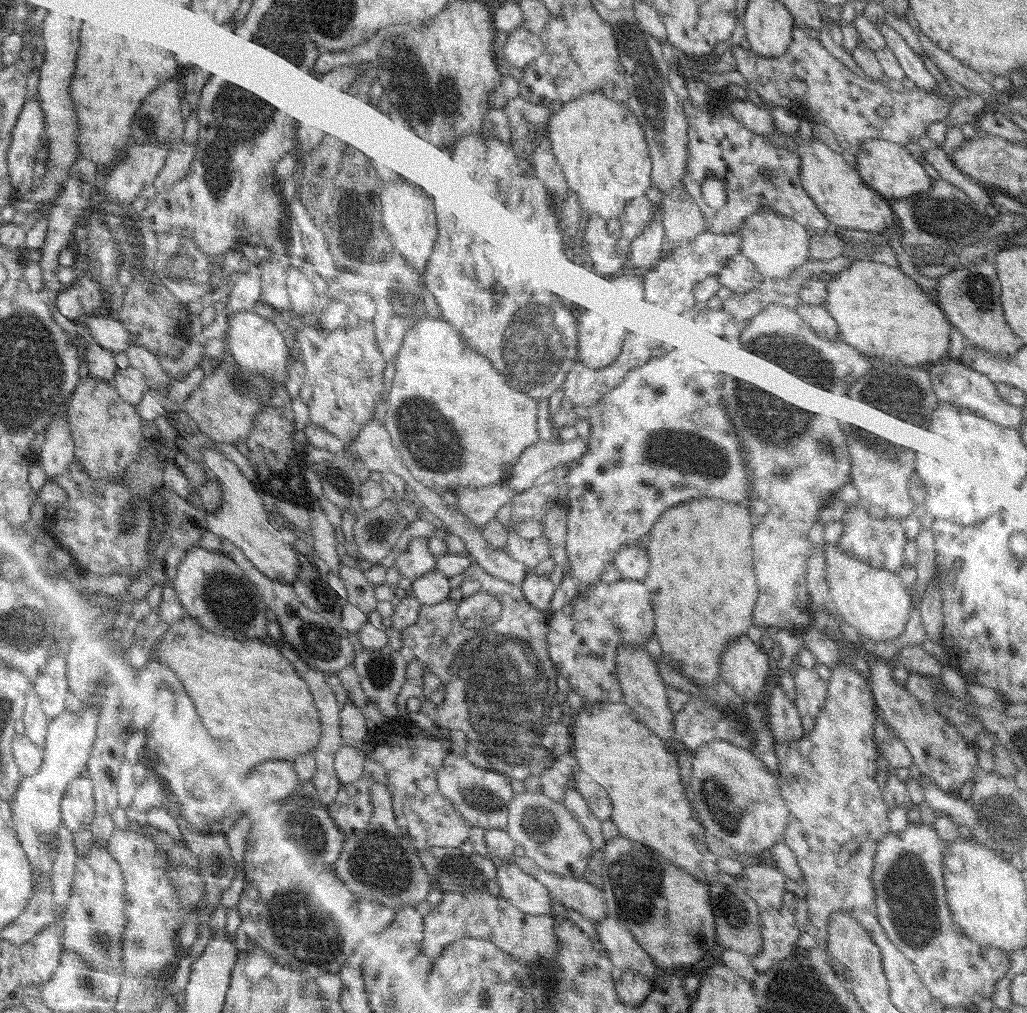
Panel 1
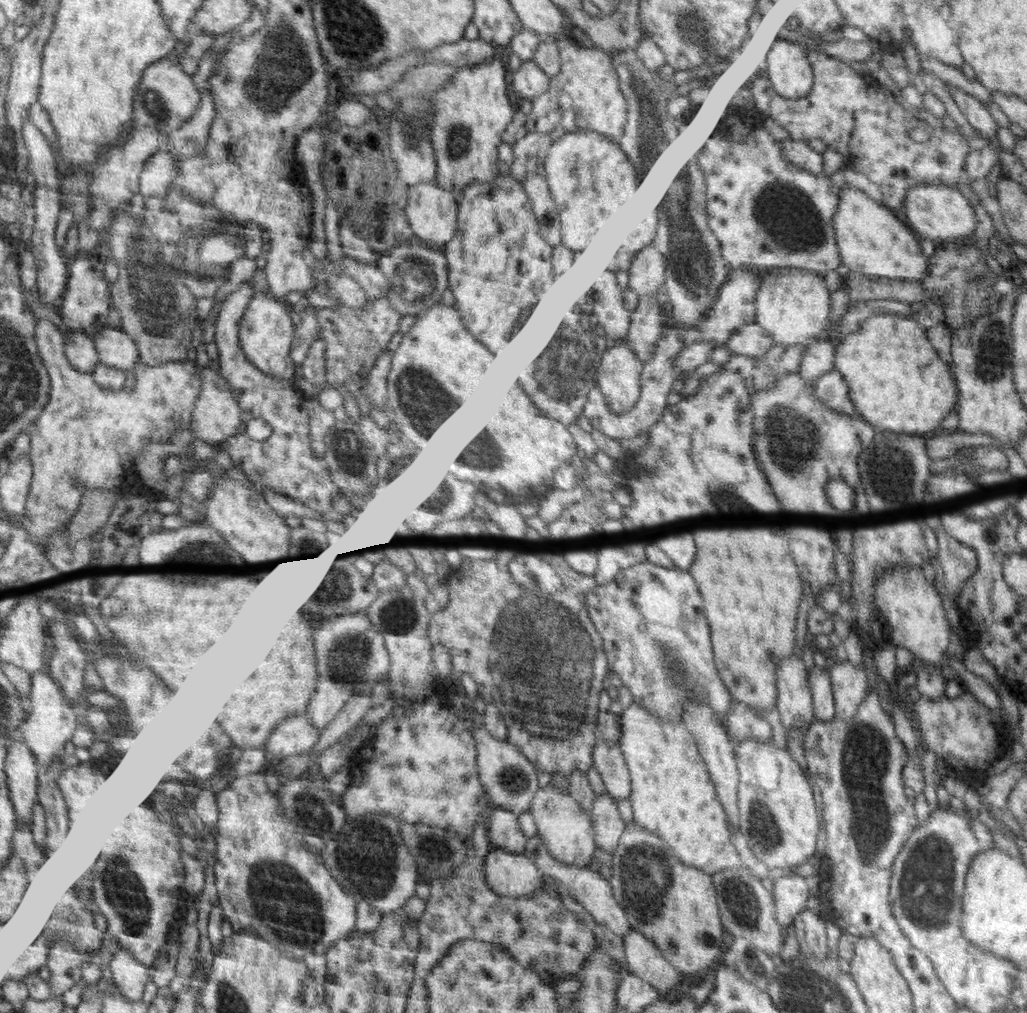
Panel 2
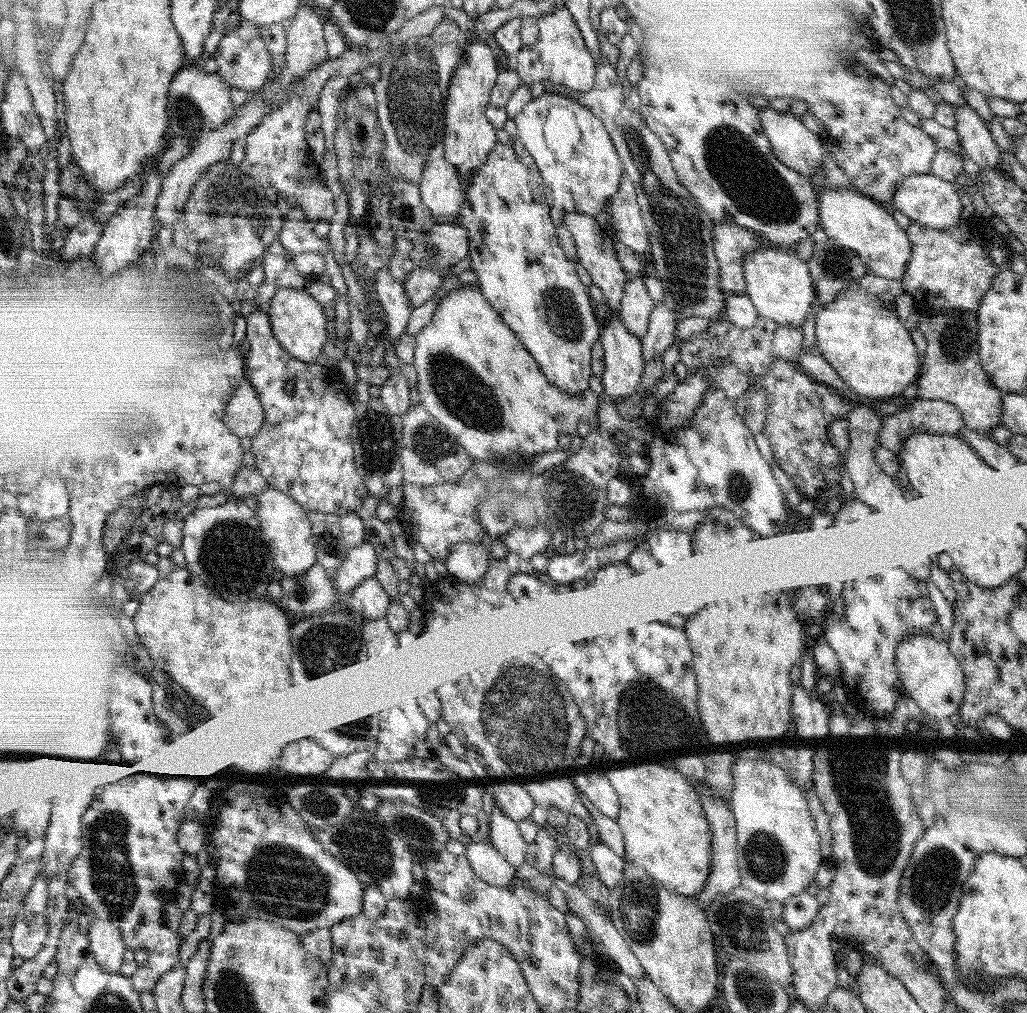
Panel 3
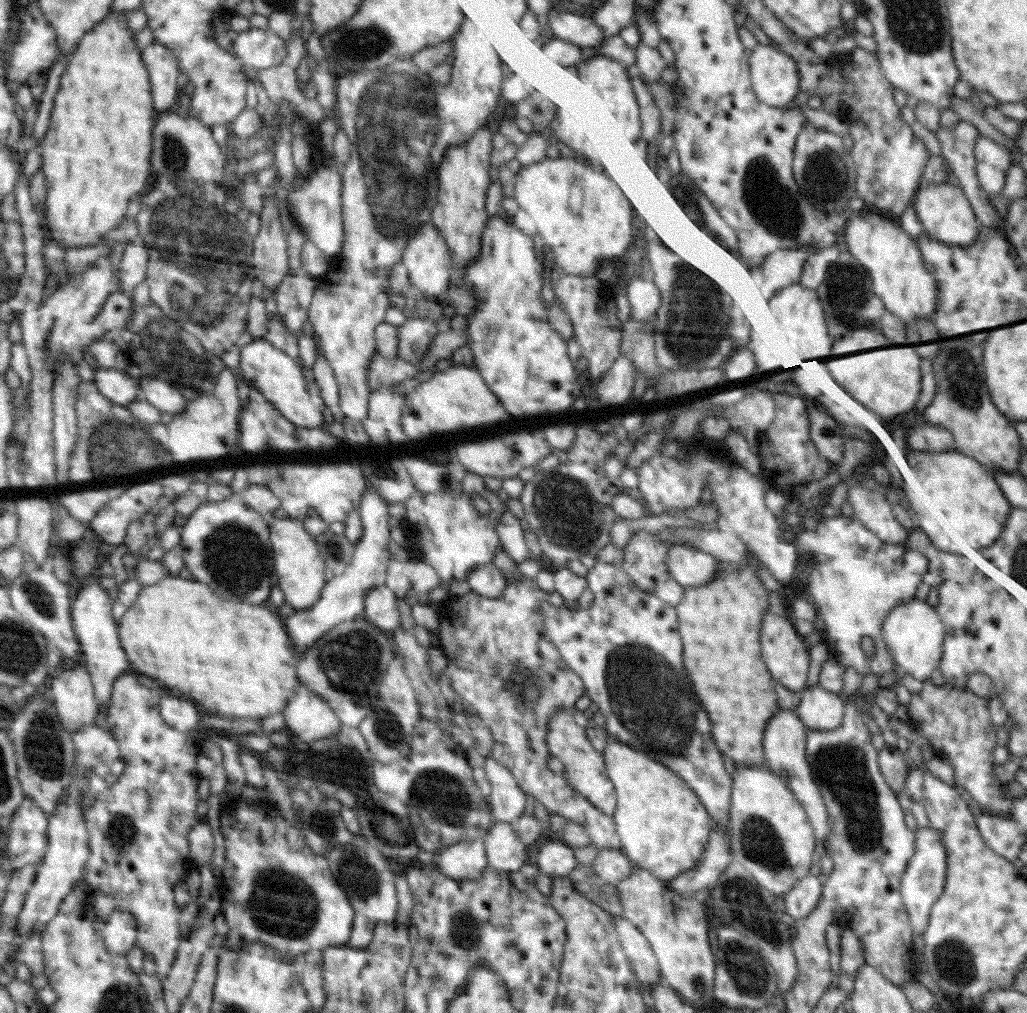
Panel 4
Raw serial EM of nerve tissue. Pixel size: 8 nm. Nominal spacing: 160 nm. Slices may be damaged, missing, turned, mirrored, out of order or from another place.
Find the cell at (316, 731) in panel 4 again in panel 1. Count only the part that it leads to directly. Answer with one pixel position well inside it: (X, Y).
(274, 780)

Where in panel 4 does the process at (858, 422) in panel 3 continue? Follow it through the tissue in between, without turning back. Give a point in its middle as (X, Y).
(874, 511)

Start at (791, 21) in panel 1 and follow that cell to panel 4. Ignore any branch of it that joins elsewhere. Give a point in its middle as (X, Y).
(775, 79)

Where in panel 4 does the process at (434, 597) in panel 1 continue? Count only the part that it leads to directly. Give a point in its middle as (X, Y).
(488, 581)

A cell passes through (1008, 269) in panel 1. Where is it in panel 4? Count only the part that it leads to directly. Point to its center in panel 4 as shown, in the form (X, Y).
(1022, 360)

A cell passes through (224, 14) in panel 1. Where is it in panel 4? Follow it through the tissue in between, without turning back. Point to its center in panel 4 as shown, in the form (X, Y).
(260, 48)

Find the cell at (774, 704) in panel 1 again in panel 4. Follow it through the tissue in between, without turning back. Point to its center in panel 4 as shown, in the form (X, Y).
(787, 656)

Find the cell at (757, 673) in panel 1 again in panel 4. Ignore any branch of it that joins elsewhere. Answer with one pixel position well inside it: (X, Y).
(785, 739)

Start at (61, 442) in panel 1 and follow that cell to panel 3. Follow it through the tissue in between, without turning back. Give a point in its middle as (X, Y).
(49, 500)

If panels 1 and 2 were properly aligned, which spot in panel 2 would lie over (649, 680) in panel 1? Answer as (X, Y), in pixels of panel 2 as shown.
(704, 676)

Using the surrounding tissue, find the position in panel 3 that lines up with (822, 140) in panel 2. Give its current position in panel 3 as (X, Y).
(784, 107)

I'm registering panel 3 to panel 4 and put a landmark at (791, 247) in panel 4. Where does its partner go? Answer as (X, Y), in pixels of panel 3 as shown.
(773, 225)

